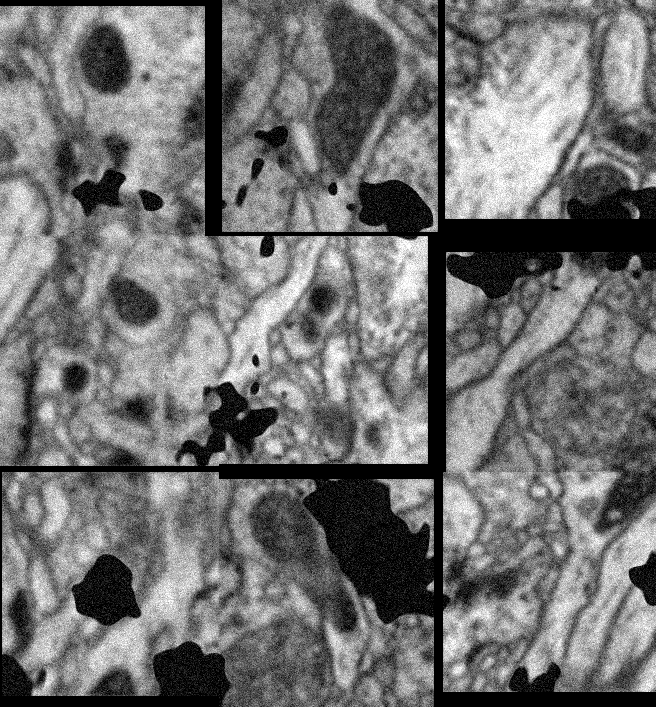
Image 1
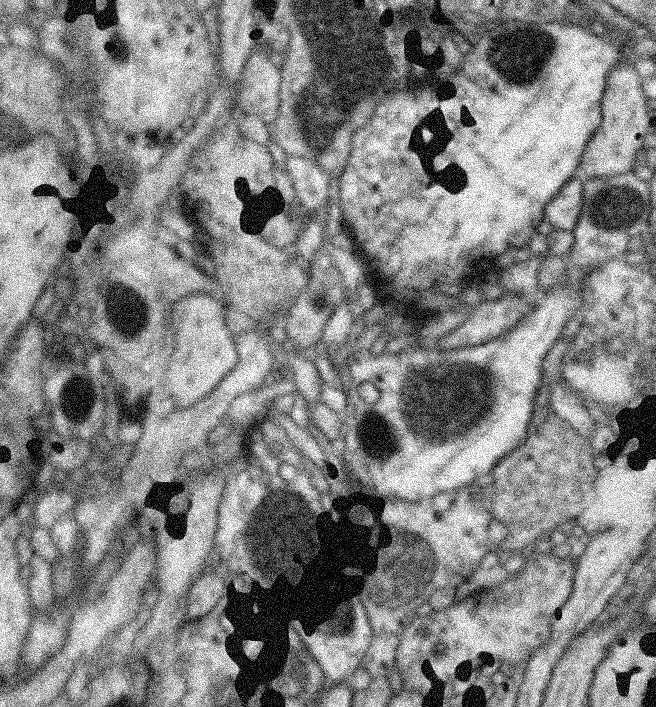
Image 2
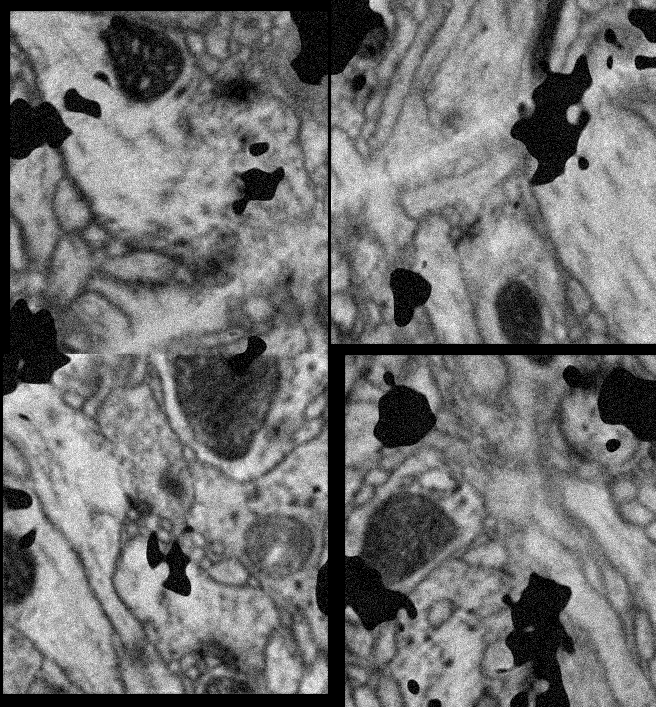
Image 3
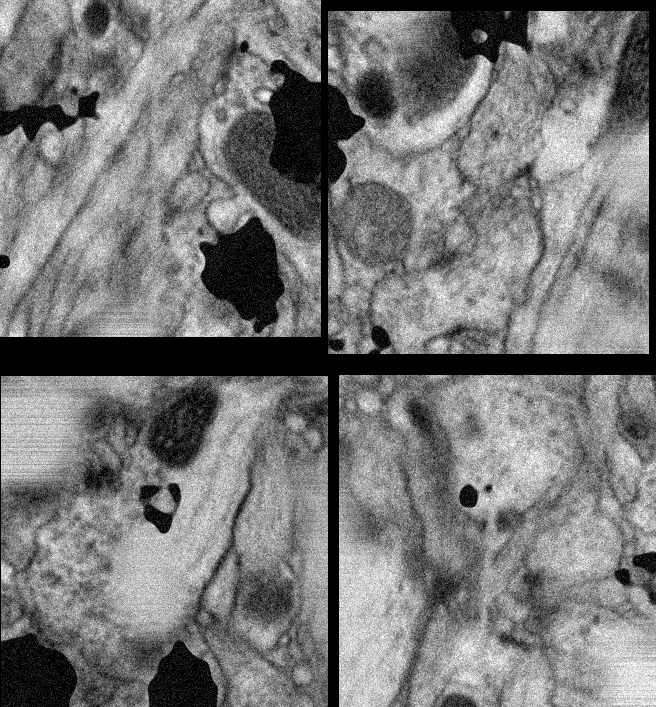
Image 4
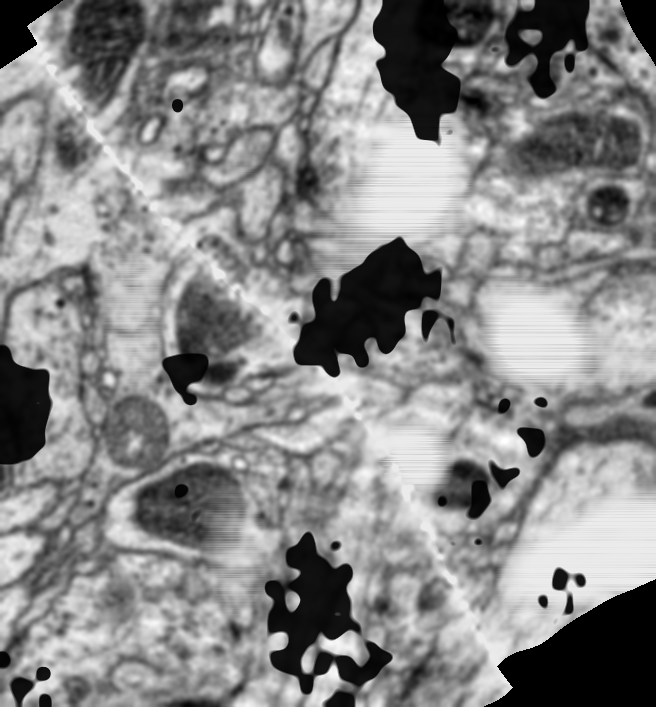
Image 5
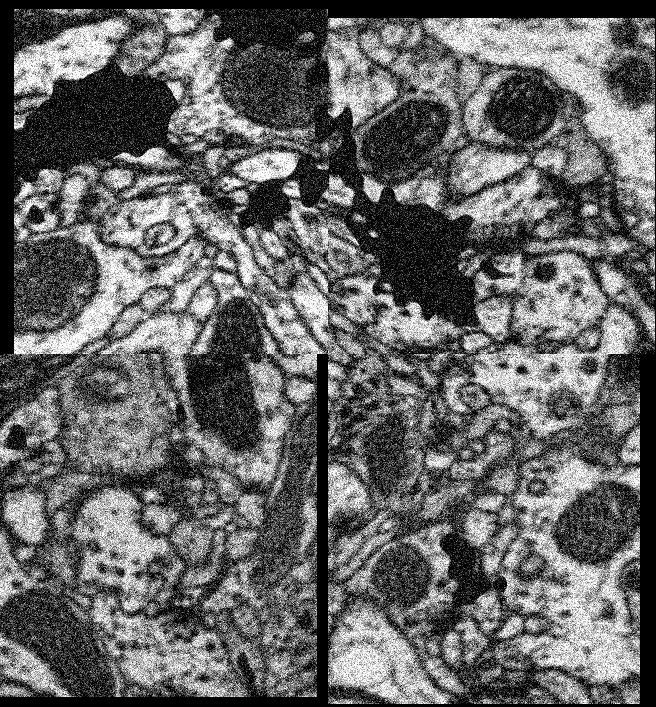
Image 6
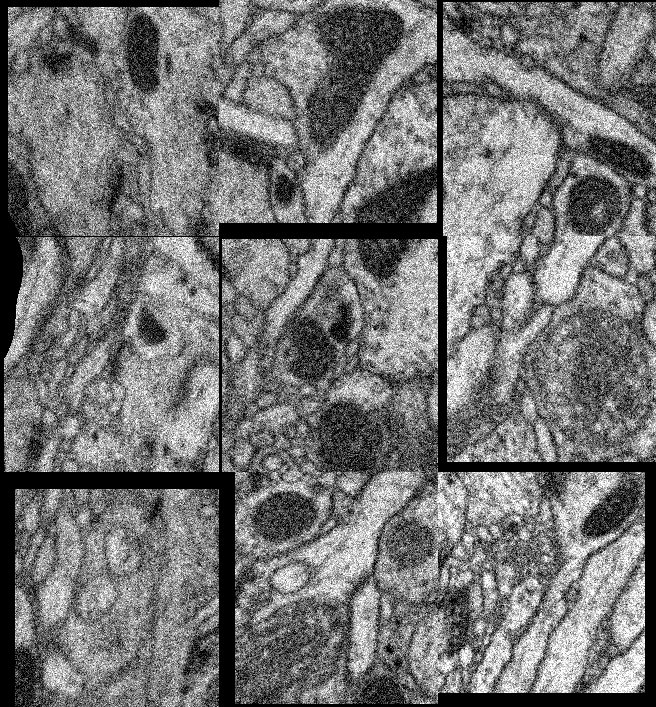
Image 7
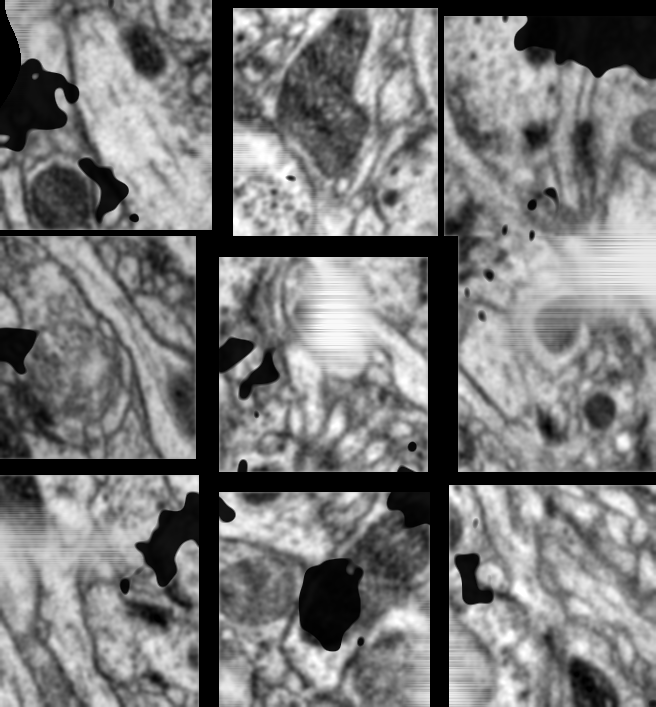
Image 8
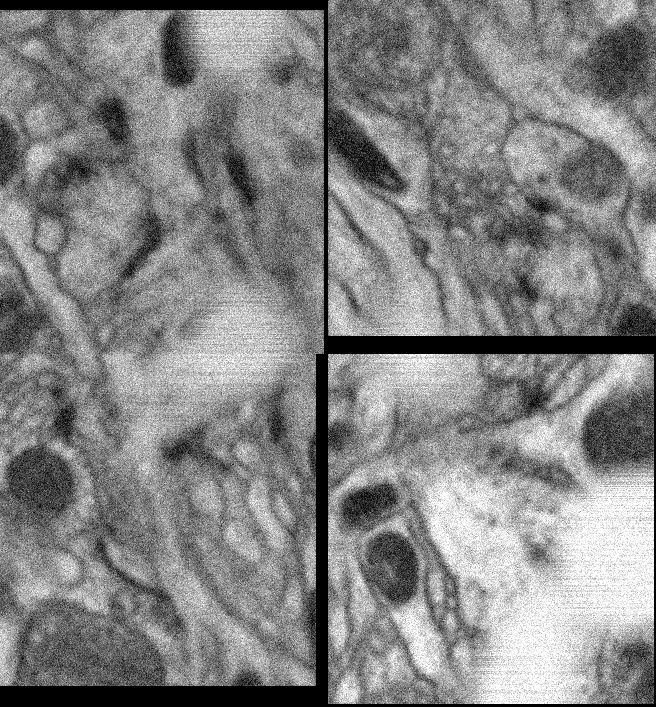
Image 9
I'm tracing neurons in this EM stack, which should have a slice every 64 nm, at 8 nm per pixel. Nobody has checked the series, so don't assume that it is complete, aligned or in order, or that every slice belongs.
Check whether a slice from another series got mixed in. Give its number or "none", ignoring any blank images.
6

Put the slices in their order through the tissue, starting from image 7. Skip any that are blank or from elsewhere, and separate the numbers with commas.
7, 9, 1, 8, 2, 4, 5, 3

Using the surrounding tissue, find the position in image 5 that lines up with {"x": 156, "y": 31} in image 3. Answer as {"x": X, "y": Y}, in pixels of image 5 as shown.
{"x": 492, "y": 3}

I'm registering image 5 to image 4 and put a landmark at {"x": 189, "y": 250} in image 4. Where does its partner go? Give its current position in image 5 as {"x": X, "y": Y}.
{"x": 185, "y": 632}

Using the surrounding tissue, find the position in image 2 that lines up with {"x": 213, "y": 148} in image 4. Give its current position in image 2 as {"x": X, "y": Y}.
{"x": 232, "y": 539}

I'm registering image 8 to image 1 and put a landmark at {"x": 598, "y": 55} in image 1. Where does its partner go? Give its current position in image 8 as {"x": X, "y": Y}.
{"x": 75, "y": 56}

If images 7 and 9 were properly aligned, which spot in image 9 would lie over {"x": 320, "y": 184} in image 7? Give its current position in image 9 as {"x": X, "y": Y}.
{"x": 13, "y": 207}

